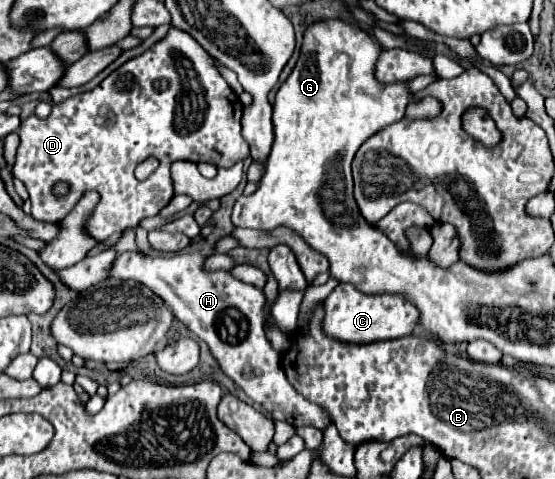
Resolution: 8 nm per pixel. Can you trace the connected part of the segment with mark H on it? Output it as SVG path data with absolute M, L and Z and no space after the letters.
M123 253L115 259L111 277L141 281L153 289L153 293L157 293L173 309L175 317L209 345L223 373L229 375L253 401L263 405L263 409L267 409L273 419L287 421L293 427L311 425L319 431L325 431L333 419L323 407L307 401L293 389L293 385L289 385L281 369L281 355L265 337L265 293L255 285L235 279L229 271L203 269L205 259L207 255L203 253L179 253L173 257Z

